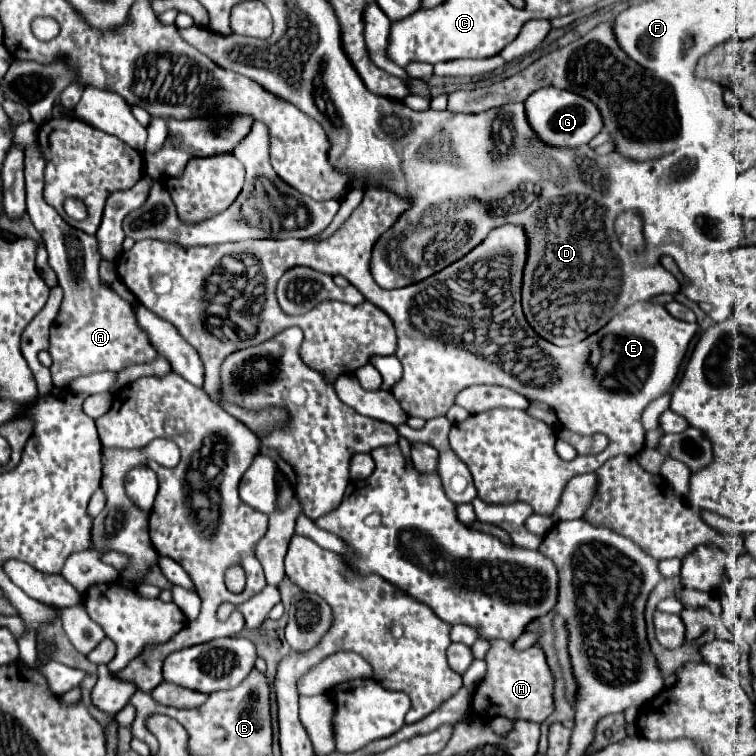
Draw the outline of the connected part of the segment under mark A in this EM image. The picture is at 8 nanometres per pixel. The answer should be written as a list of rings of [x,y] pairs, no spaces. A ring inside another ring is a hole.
[[[37,144],[25,148],[25,184],[27,184],[27,214],[33,220],[33,226],[37,228],[37,232],[43,236],[43,244],[49,252],[49,266],[55,270],[57,278],[59,278],[59,286],[63,288],[63,302],[61,302],[61,310],[53,322],[51,328],[51,338],[49,338],[49,354],[53,358],[51,364],[51,376],[53,376],[53,384],[57,388],[67,388],[73,380],[81,378],[81,376],[89,376],[93,372],[103,372],[103,370],[111,370],[111,372],[121,372],[131,364],[151,364],[157,358],[155,348],[151,348],[145,332],[141,332],[141,328],[135,322],[135,314],[133,314],[133,306],[127,300],[121,300],[121,296],[101,280],[99,276],[99,262],[101,256],[97,252],[97,240],[73,226],[69,226],[57,212],[53,206],[49,206],[43,200],[44,189],[44,168],[45,158],[39,150]]]

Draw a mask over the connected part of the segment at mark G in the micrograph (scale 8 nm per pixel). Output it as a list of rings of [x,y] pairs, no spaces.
[[[543,88],[543,90],[533,92],[525,100],[525,114],[527,114],[529,126],[533,128],[533,132],[537,132],[537,138],[541,138],[541,142],[555,146],[555,148],[583,146],[593,136],[597,136],[603,128],[601,114],[589,100],[585,100],[579,94],[557,90],[557,88]]]

